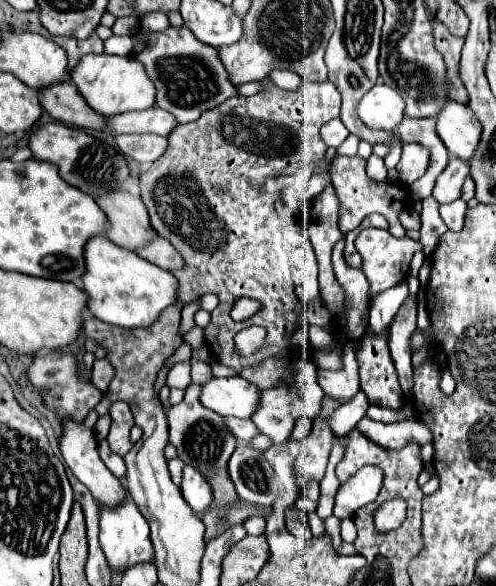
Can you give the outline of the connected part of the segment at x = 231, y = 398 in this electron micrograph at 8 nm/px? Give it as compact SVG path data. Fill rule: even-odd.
M241 375L211 379L203 385L201 403L219 415L249 419L259 407L261 391Z

